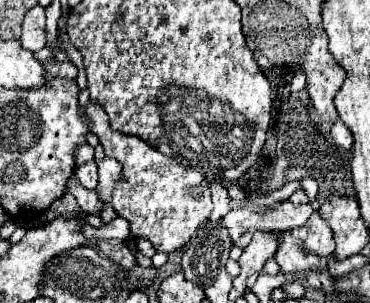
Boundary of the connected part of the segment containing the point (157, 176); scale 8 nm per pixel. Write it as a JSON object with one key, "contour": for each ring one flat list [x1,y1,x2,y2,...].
{"contour":[[87,89,79,93,79,103,87,111,87,119,91,121,91,133,99,137,99,143,105,149,105,157,113,157,121,163,121,179,115,185,111,197,111,205,115,207,117,215,129,221,129,231,133,237,143,237,151,241,155,251,173,253,181,249,213,211,209,181,195,169,185,167,171,157,165,157,147,141,135,135,123,135,113,131,103,107,91,103]]}

